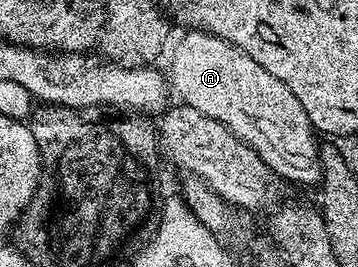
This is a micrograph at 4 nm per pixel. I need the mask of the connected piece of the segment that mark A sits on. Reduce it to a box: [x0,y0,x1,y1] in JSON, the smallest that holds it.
[167,29,320,187]

